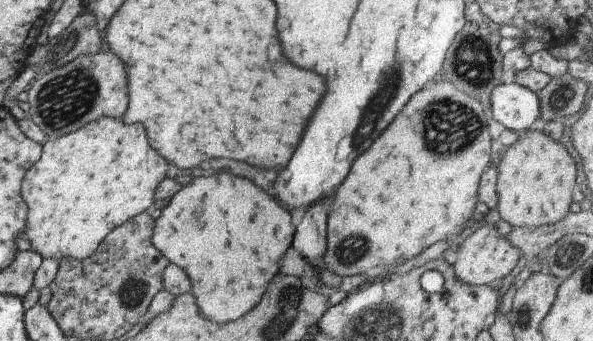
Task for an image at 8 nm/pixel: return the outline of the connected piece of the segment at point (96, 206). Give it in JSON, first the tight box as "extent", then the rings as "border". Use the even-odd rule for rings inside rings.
{"extent":[19,51,166,261],"border":[[[98,51],[47,69],[42,75],[33,77],[26,89],[31,110],[29,119],[46,137],[50,125],[50,140],[41,145],[38,161],[25,171],[19,191],[27,205],[23,236],[28,239],[29,249],[42,260],[72,258],[82,261],[90,257],[110,231],[132,216],[146,212],[154,201],[152,193],[158,181],[166,175],[166,161],[148,147],[142,125],[124,125],[116,119],[108,119],[122,117],[126,109],[124,77],[122,63],[112,53]]]}

